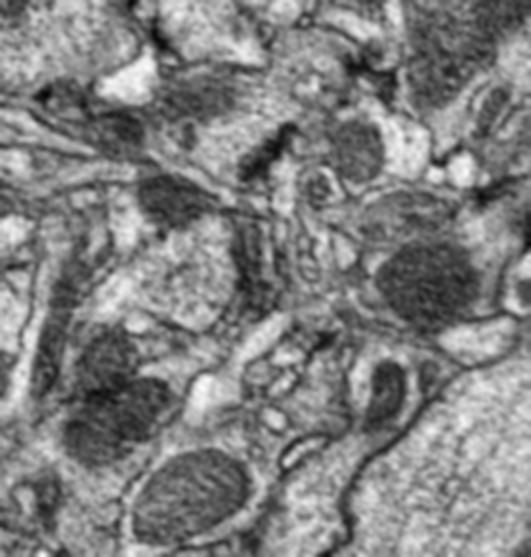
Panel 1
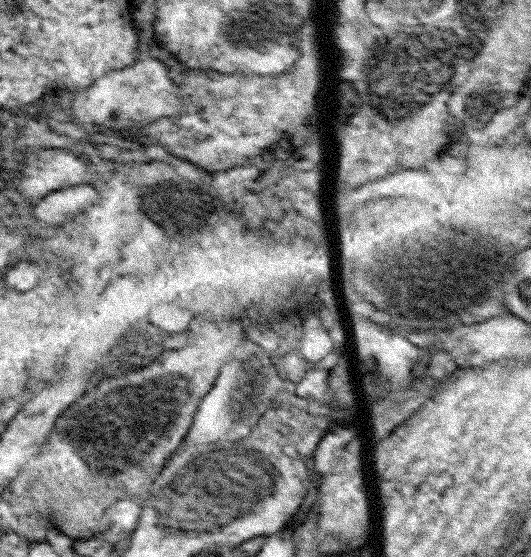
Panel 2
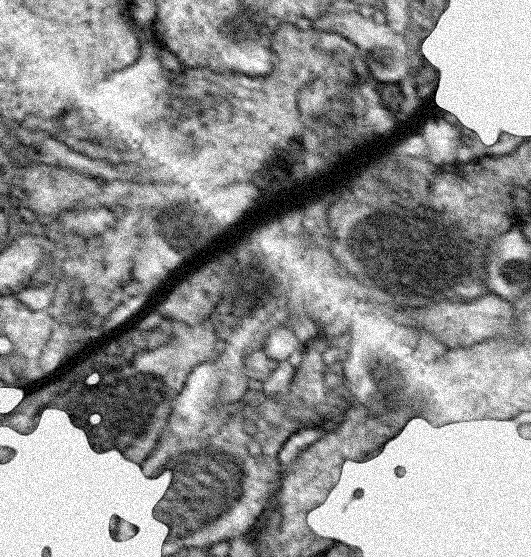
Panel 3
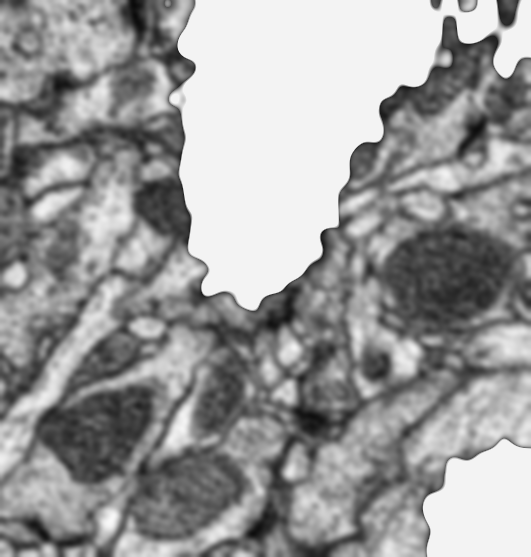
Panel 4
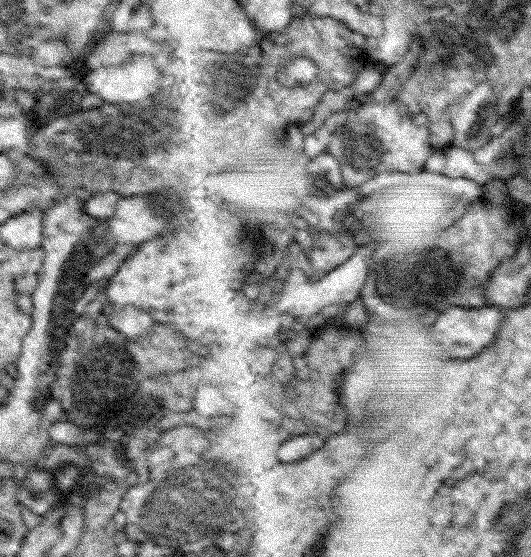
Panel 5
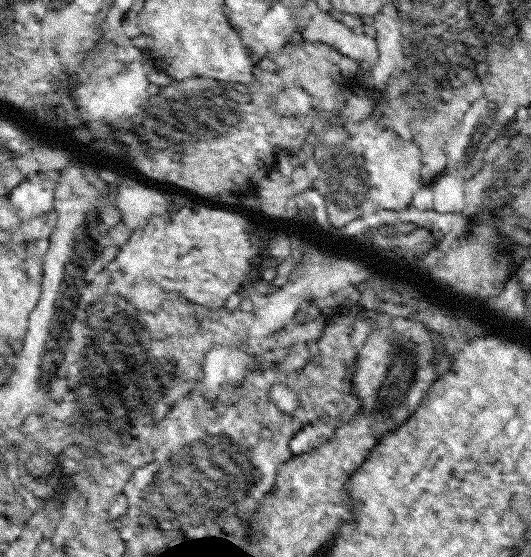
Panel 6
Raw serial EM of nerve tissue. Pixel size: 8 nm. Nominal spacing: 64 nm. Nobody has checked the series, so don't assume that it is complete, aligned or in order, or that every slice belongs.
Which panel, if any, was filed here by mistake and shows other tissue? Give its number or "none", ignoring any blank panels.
none

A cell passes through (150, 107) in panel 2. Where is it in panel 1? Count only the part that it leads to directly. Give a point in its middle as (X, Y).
(135, 85)

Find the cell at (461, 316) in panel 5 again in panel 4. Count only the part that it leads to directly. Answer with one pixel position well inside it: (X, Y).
(518, 345)

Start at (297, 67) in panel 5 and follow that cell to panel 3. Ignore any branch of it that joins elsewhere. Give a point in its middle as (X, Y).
(351, 137)

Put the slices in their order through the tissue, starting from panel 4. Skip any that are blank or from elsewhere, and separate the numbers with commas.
4, 2, 3, 1, 6, 5

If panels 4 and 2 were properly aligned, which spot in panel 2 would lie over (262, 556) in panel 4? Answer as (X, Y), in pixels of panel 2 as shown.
(297, 549)

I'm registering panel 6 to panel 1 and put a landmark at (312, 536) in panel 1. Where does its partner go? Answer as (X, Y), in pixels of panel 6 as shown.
(319, 523)

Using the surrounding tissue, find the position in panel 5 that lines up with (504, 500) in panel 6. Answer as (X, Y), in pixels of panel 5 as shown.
(495, 507)

